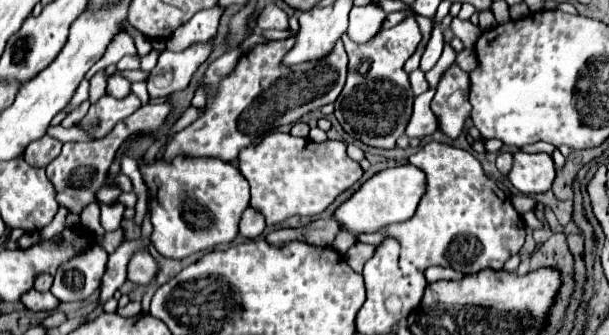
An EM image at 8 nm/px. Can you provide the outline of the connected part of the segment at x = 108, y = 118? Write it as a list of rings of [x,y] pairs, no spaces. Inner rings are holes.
[[[129,93],[123,99],[115,99],[109,95],[103,95],[97,103],[93,103],[89,107],[89,113],[83,117],[81,125],[95,135],[95,139],[105,137],[119,121],[123,121],[125,117],[133,115],[139,109],[139,99],[137,95]]]

